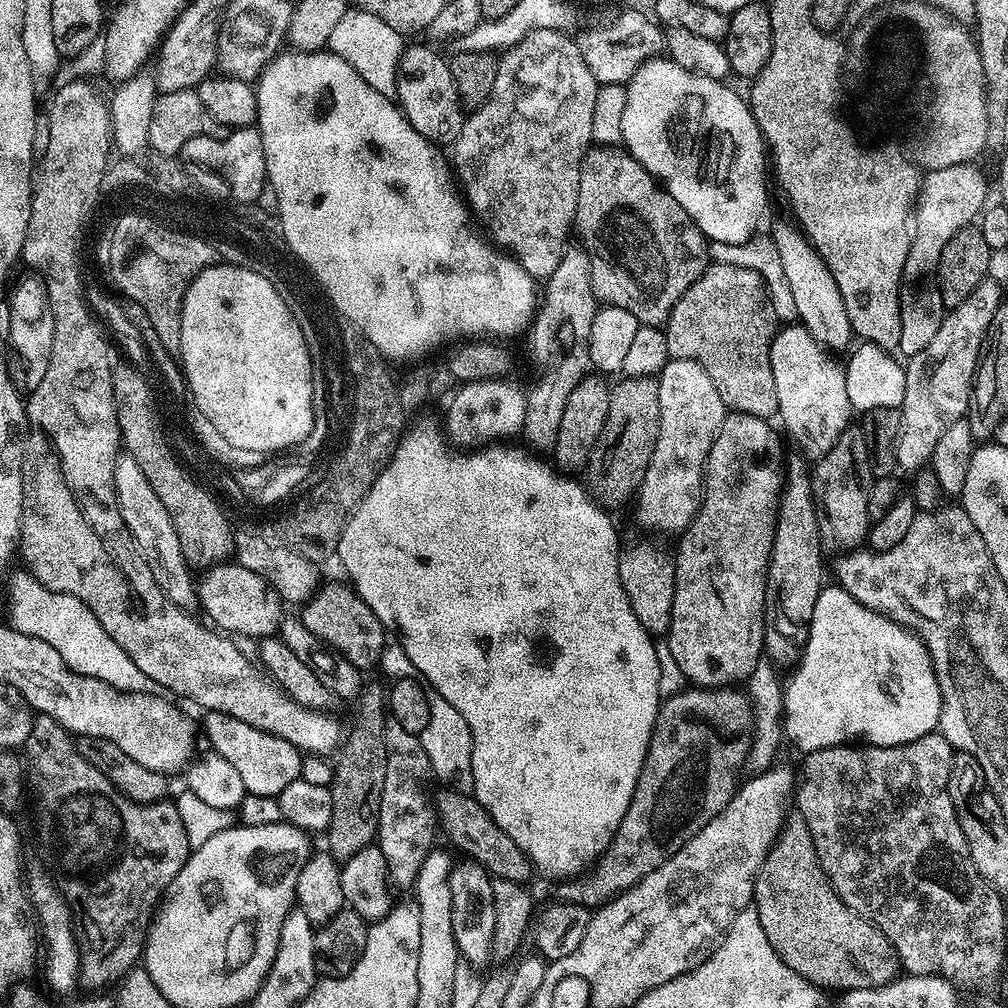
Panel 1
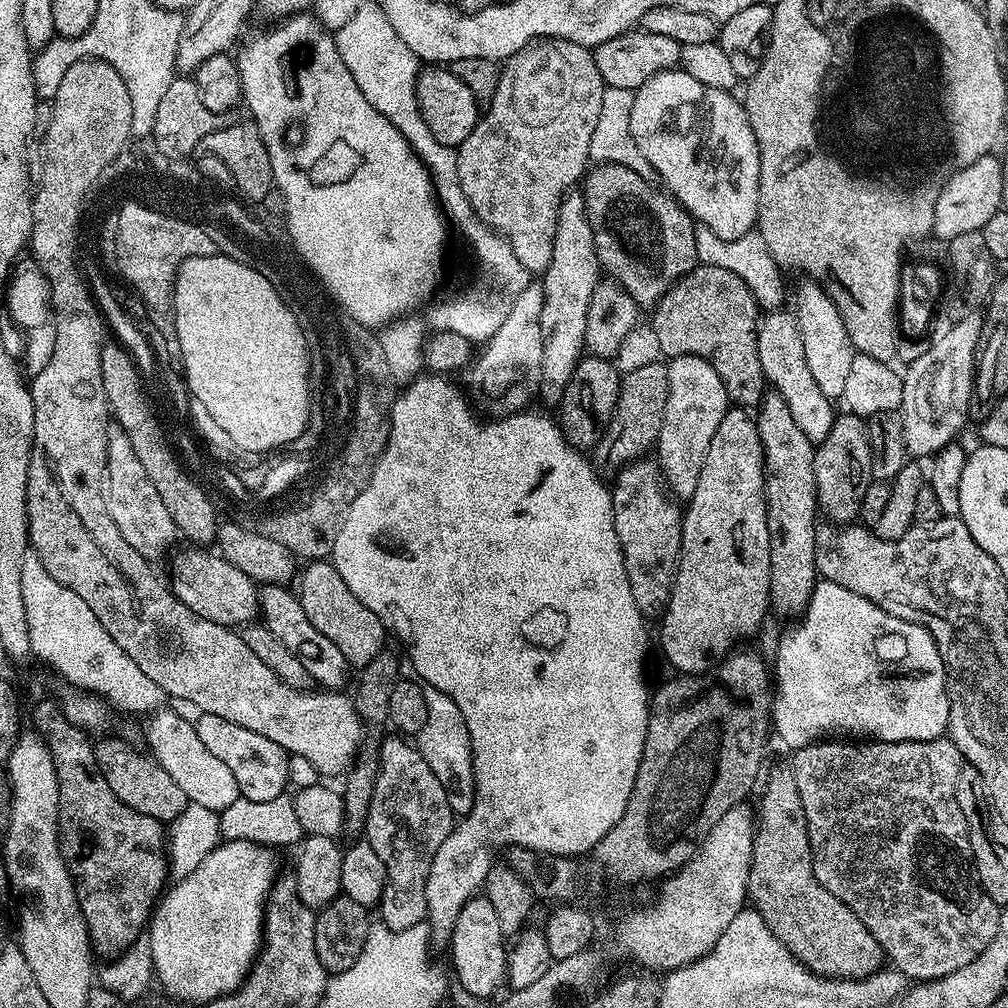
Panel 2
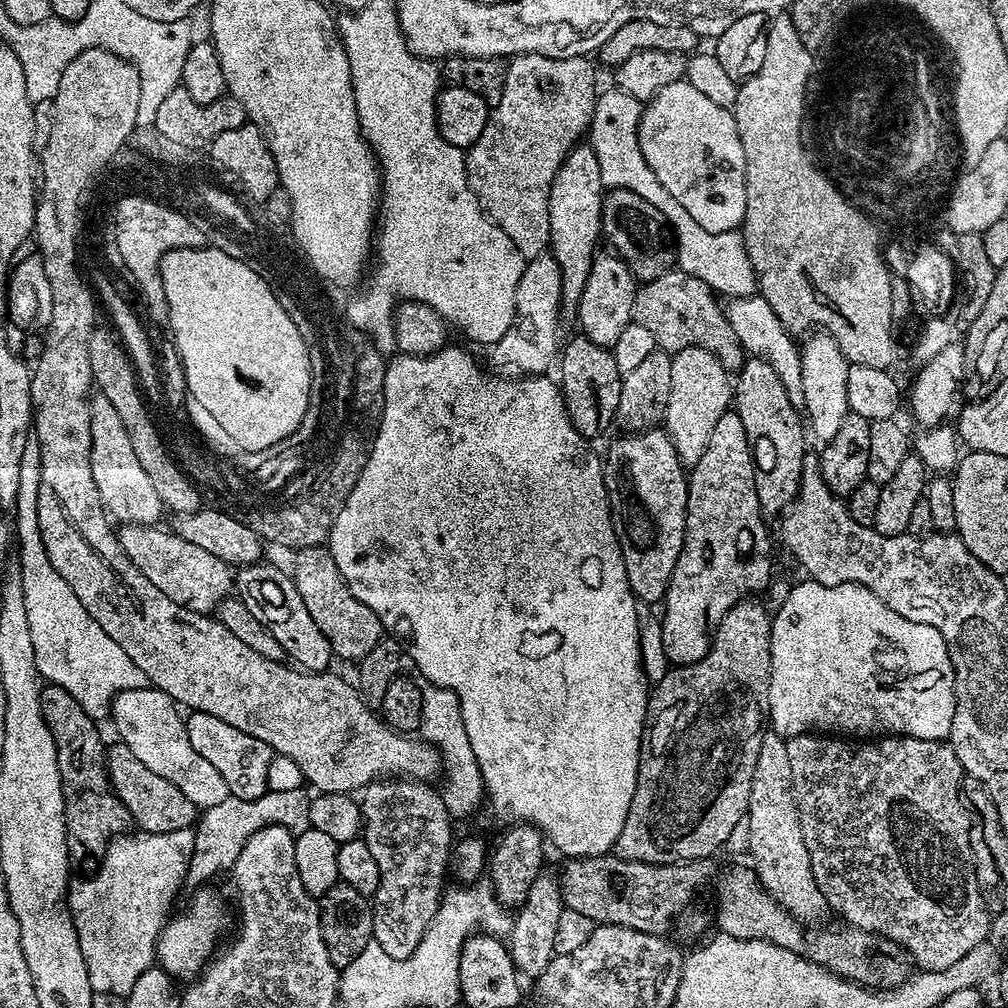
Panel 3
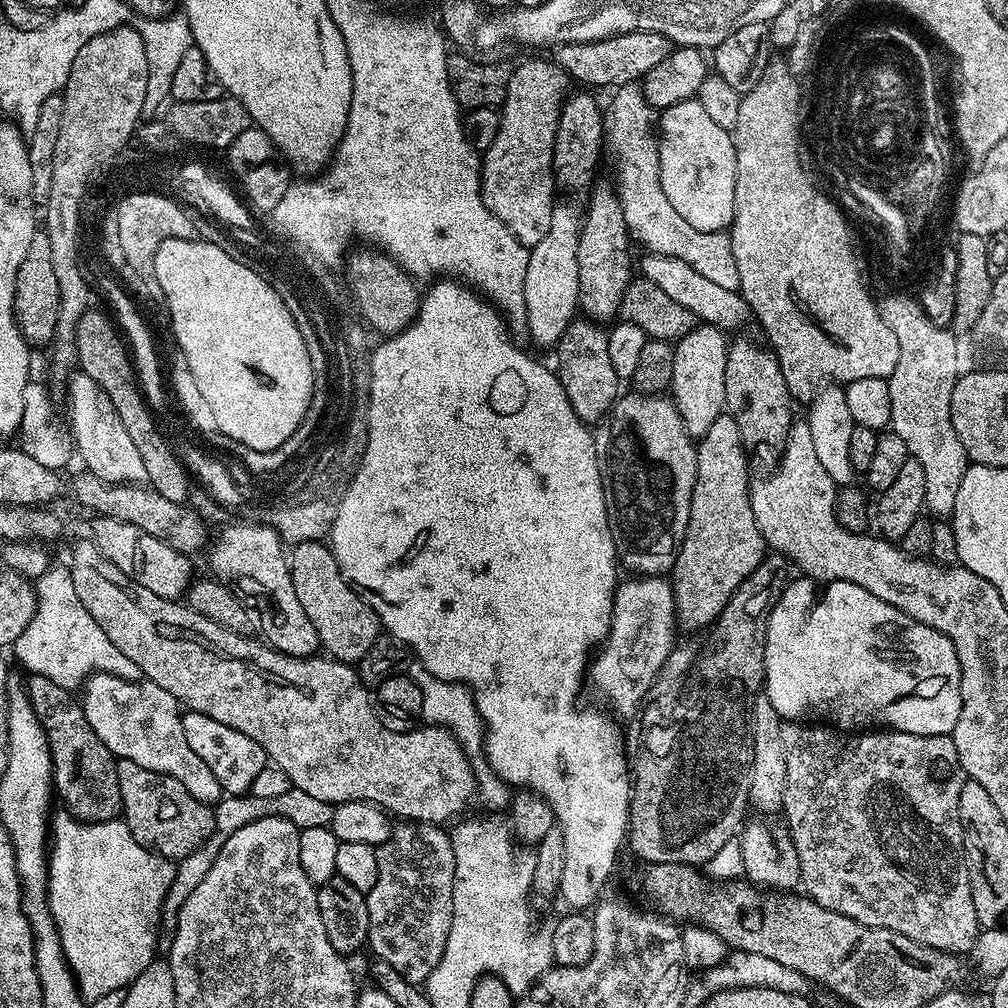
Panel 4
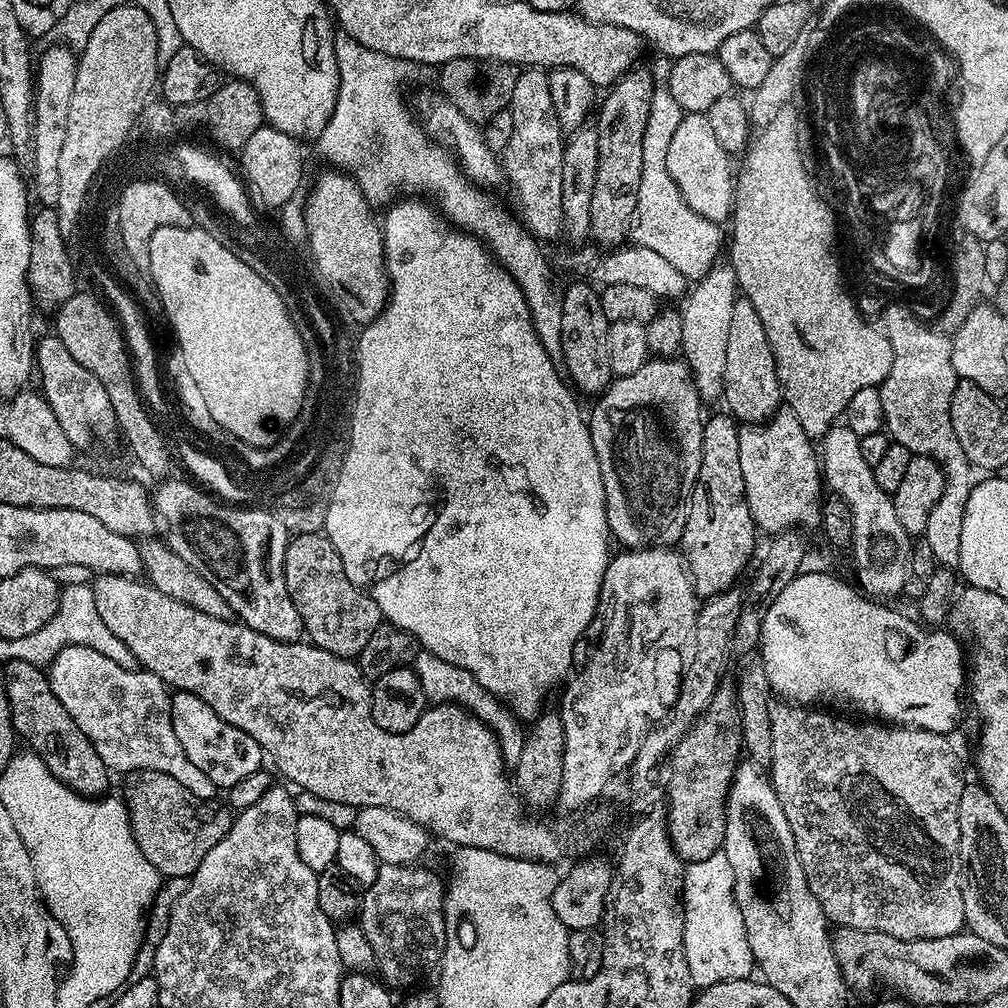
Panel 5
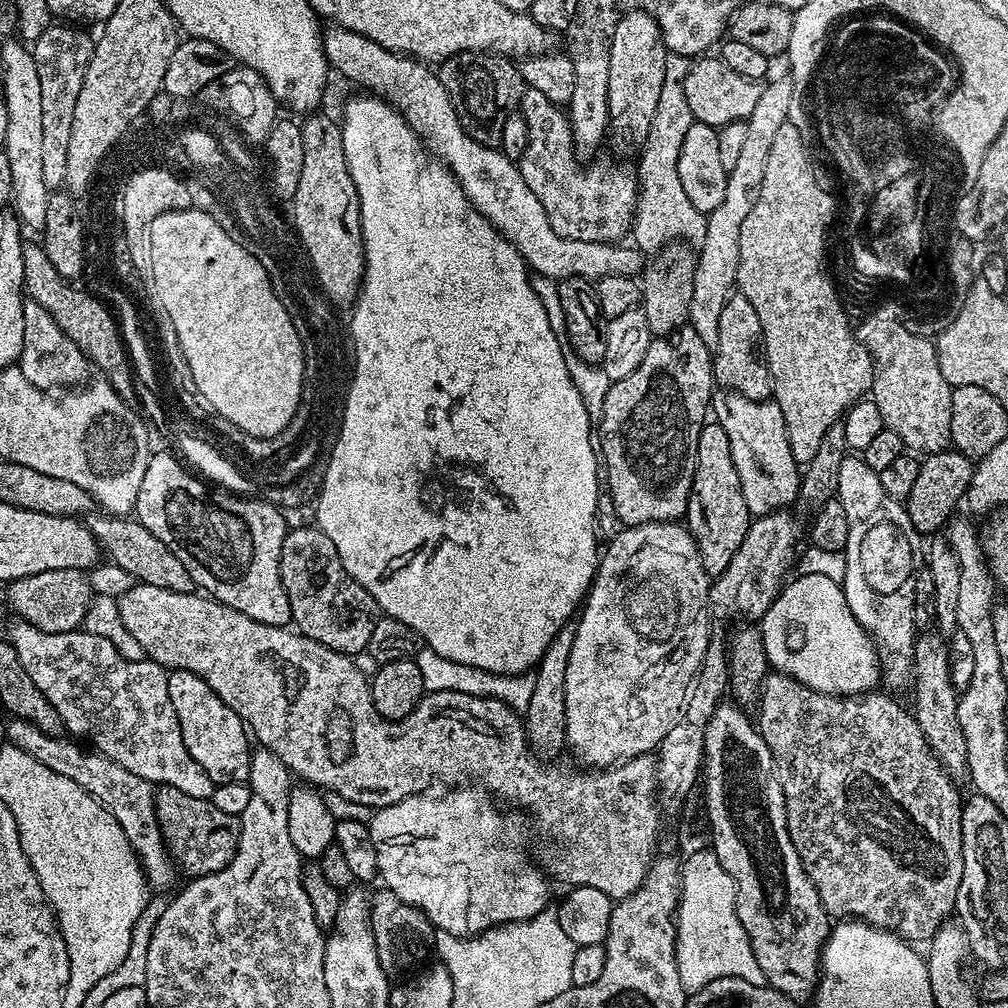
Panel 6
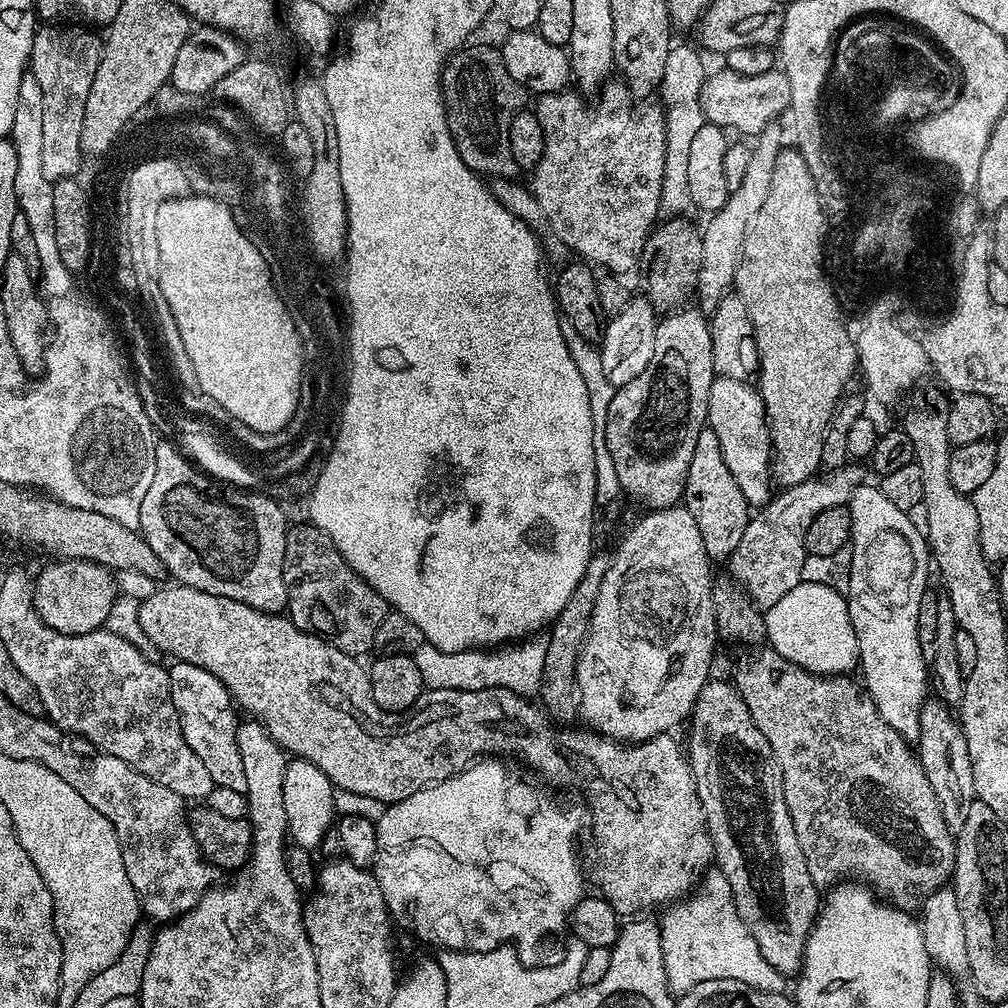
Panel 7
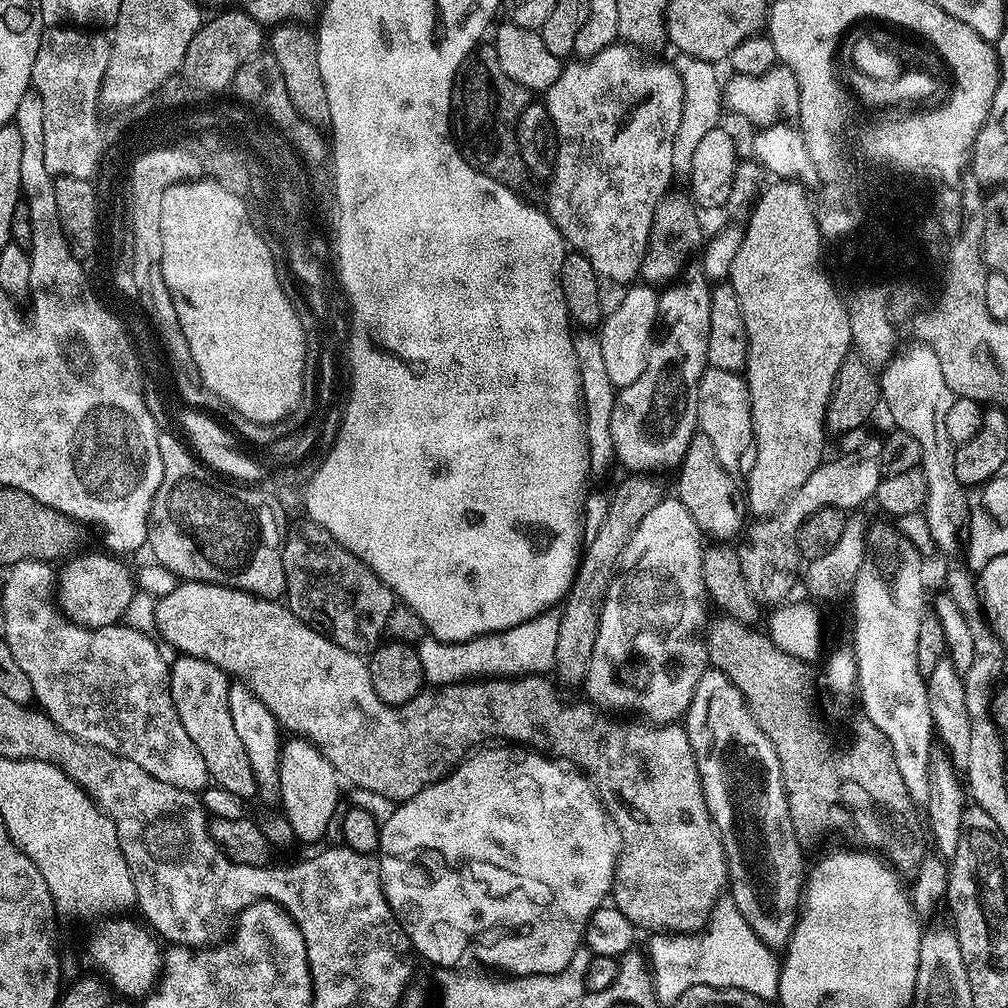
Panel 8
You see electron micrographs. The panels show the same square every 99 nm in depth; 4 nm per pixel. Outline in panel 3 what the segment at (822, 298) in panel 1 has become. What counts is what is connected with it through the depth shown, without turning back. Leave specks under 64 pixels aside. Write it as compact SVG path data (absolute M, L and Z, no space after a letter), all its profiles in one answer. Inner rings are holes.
M824 330L816 331L813 331L807 337L809 340L802 344L800 354L802 386L804 387L803 409L806 411L806 424L811 435L813 432L820 442L827 442L838 434L842 422L848 417L850 411L846 398L846 378L850 365L846 357L841 354L835 336Z

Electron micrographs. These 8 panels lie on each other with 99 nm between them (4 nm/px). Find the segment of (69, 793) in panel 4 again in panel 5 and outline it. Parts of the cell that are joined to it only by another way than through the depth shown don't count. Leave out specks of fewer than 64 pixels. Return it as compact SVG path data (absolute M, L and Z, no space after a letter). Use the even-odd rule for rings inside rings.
M10 660L3 666L2 679L6 682L12 729L16 731L17 737L23 743L25 740L28 743L25 745L40 756L42 762L46 762L54 778L73 788L79 796L103 797L109 791L110 770L106 762L98 758L98 750L94 750L90 738L86 738L86 734L82 734L82 730L74 726L74 718L66 714L66 706L58 702L48 681L47 671L39 664L21 660Z

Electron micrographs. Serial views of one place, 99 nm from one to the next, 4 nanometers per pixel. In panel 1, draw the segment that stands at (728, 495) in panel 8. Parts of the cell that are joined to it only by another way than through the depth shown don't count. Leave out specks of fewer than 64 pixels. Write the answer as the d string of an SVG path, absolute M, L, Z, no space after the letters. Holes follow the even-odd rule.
M729 411L725 415L704 466L704 491L700 508L679 537L680 545L674 551L676 589L666 639L685 681L702 688L727 688L739 685L739 680L740 683L747 681L754 666L758 666L765 655L766 578L770 550L774 546L780 494L786 479L782 471L786 455L780 445L781 433L776 433L768 424L771 423L765 417L751 416L745 412Z

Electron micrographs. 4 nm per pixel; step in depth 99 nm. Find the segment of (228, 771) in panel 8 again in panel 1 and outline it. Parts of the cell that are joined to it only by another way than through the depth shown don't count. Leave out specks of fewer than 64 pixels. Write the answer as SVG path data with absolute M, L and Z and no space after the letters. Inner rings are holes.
M205 711L202 732L208 735L212 743L211 751L226 758L234 770L242 777L245 793L253 796L274 796L290 786L290 782L300 779L300 762L302 753L286 738L280 738L270 732L263 732L230 714Z

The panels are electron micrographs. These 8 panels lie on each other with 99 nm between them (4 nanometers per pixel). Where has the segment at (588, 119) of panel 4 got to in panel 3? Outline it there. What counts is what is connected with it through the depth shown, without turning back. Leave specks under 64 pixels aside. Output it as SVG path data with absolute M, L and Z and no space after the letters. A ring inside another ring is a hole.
M581 142L569 152L562 162L558 174L552 183L550 198L548 199L548 238L550 241L550 255L556 261L560 271L560 299L563 311L575 313L578 302L582 298L582 290L586 286L586 278L590 278L590 266L596 257L598 245L602 240L600 215L606 189L602 182L602 170L598 170L598 158L594 154L591 143Z

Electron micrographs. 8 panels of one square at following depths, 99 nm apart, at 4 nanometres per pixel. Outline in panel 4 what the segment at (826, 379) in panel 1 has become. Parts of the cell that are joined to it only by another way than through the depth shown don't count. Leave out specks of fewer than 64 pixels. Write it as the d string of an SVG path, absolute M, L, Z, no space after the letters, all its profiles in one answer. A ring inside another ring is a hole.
M656 253L644 256L641 262L640 259L638 262L641 277L665 291L668 298L674 299L674 302L678 302L684 309L690 310L693 317L701 323L714 325L721 330L729 330L728 328L740 328L750 320L749 306L739 291L731 292L715 285L710 278L703 277L692 266L673 256L660 256Z

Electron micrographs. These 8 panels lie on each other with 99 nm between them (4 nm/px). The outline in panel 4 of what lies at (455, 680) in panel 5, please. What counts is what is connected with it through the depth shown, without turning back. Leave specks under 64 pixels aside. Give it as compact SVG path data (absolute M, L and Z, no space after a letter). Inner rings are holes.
M419 662L409 663L406 675L422 690L422 721L425 725L438 728L448 728L454 734L454 738L462 746L462 750L468 755L468 761L472 767L472 773L476 779L475 799L488 814L500 814L509 807L510 800L504 791L506 785L495 774L488 759L484 756L484 722L478 714L478 706L472 697L472 691L464 684L455 684L449 680L438 678L426 670L426 666Z

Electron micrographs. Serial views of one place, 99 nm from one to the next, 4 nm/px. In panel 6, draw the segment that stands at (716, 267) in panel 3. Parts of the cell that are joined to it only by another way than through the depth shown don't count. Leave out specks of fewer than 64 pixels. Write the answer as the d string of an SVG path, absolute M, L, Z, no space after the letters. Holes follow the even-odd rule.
M669 55L666 82L662 82L658 110L654 110L654 118L650 122L650 134L639 149L641 152L636 218L632 222L630 236L631 239L636 239L635 247L644 254L655 254L667 244L677 242L698 246L706 238L708 217L696 209L694 202L690 202L686 189L682 187L682 178L678 178L678 154L682 154L682 142L686 139L686 130L690 130L694 122L684 89L684 79L689 67L689 61L685 57Z

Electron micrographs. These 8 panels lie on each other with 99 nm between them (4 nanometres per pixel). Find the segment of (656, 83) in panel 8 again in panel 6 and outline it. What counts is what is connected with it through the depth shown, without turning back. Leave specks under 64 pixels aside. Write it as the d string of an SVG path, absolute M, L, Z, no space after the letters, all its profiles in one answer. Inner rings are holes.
M525 87L518 111L526 118L526 126L530 126L526 154L518 161L520 172L545 207L554 233L579 242L623 241L636 218L637 173L628 168L580 168L568 113L561 105L550 102L542 90Z

